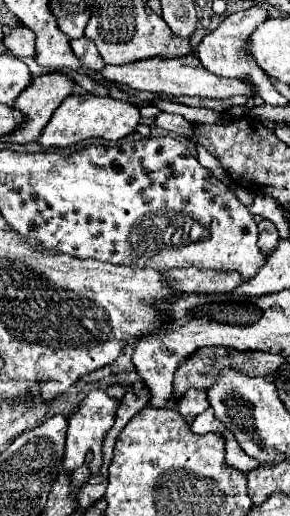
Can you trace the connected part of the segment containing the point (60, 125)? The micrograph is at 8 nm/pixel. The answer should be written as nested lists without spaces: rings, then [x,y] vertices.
[[[69,95],[53,113],[49,123],[45,125],[37,143],[41,147],[73,147],[85,139],[105,139],[105,141],[119,141],[131,133],[139,123],[141,115],[139,109],[131,103],[117,101],[113,97],[95,97],[95,95]]]

